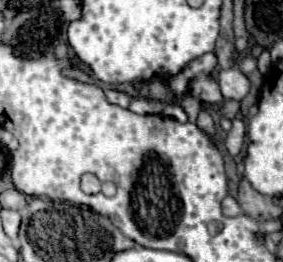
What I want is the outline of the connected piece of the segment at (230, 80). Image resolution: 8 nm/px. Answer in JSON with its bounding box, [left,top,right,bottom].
[218,59,250,101]

